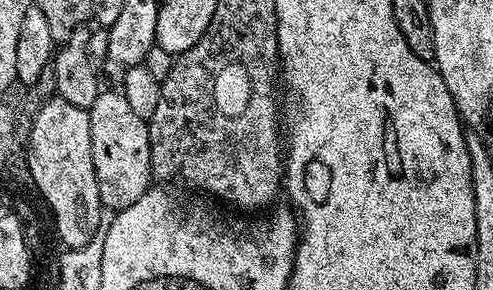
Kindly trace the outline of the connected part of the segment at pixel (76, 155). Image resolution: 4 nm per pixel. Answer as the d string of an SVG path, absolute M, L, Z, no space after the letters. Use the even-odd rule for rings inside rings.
M56 96L52 97L43 108L38 111L40 117L36 119L37 126L34 127L29 136L29 175L34 180L34 186L39 191L44 192L44 198L48 198L49 201L53 202L53 208L57 211L57 218L60 225L93 225L98 230L102 228L103 222L101 219L102 204L99 199L99 183L95 179L95 163L91 159L91 123L89 122L89 111L88 109L80 109L79 107L73 106L71 103L67 103L63 98Z

